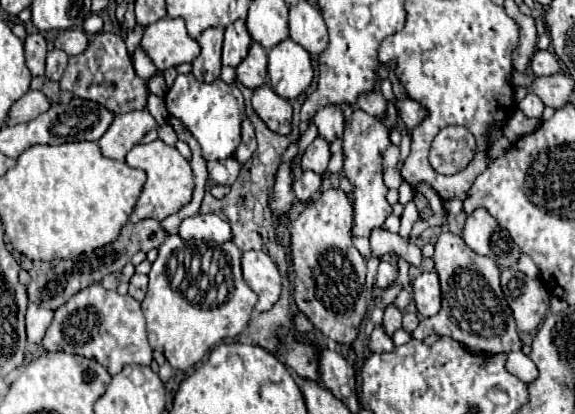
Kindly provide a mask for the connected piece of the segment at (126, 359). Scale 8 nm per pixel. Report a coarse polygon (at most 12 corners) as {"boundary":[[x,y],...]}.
{"boundary":[[95,283],[73,295],[41,341],[117,375],[151,365],[131,295]]}

